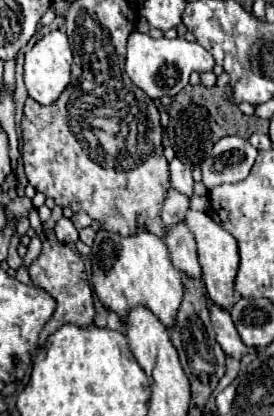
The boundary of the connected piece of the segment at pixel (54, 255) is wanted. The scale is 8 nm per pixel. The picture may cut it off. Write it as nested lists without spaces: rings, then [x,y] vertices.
[[[44,238],[42,240],[42,254],[30,264],[28,272],[32,278],[32,284],[38,288],[44,288],[54,300],[56,300],[56,310],[54,316],[48,320],[44,330],[40,332],[40,346],[46,342],[46,338],[56,332],[64,324],[76,324],[76,326],[90,326],[94,320],[94,298],[91,284],[88,284],[84,262],[78,252],[70,250],[66,244],[54,240],[54,238]]]

